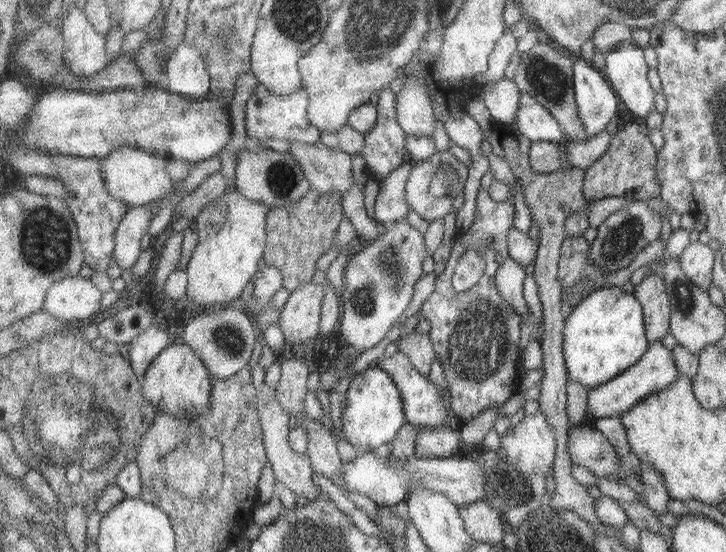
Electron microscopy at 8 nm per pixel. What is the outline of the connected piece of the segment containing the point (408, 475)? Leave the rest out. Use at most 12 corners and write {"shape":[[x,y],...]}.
{"shape":[[375,453],[343,463],[347,489],[377,506],[417,485],[462,508],[487,494],[479,457],[413,457],[397,468]]}

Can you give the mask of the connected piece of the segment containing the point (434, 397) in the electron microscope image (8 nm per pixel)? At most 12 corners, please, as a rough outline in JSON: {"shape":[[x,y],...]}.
{"shape":[[409,355],[374,360],[396,380],[408,423],[451,426],[452,392]]}

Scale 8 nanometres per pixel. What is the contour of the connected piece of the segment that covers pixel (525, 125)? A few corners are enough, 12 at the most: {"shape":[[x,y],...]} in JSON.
{"shape":[[522,93],[515,124],[532,142],[565,141],[559,120]]}

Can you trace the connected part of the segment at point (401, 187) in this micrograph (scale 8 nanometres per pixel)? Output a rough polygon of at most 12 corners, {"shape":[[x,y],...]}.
{"shape":[[407,160],[379,182],[373,216],[387,226],[411,212]]}

